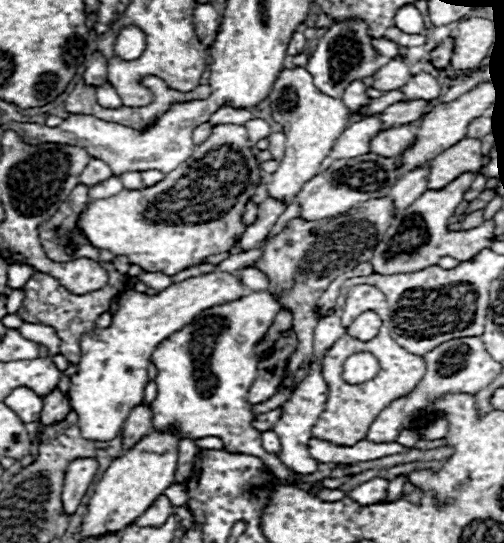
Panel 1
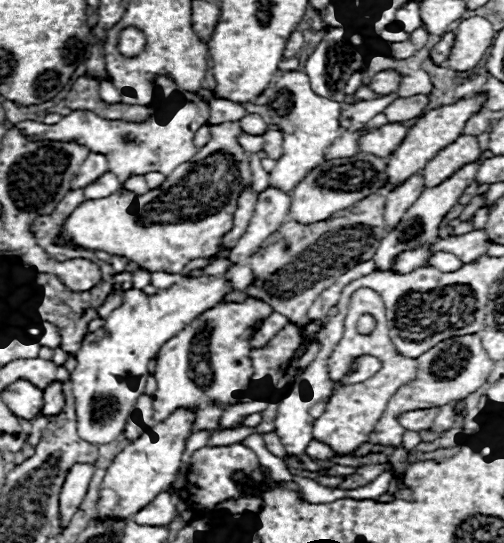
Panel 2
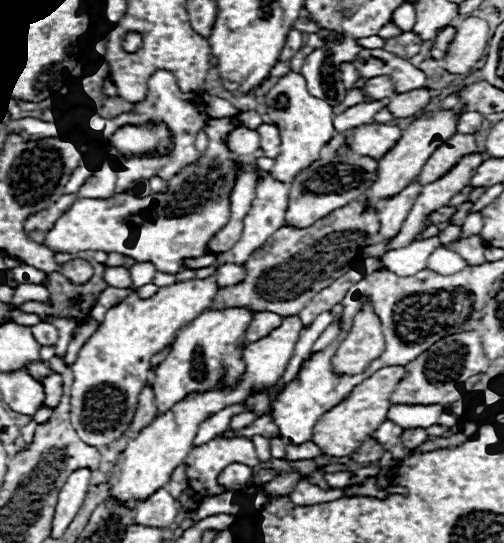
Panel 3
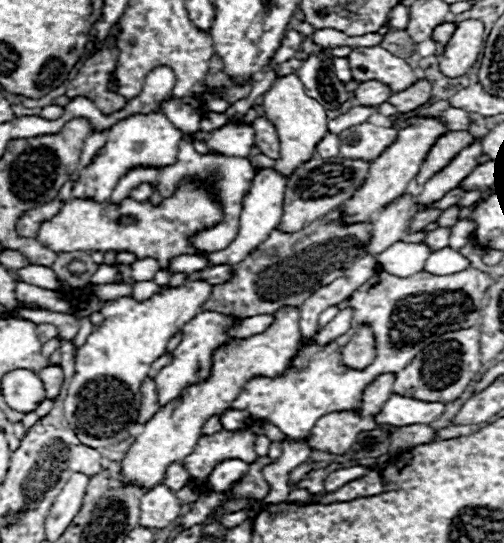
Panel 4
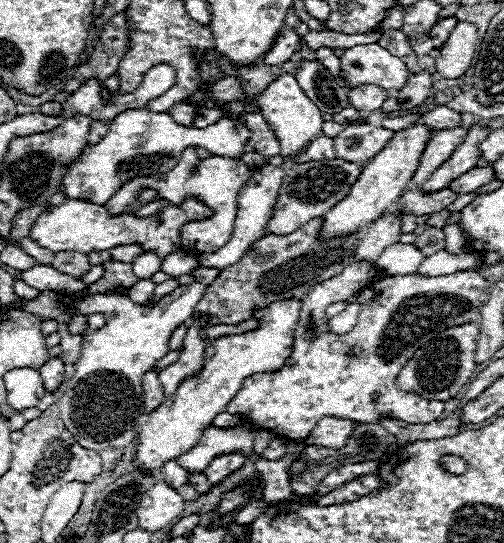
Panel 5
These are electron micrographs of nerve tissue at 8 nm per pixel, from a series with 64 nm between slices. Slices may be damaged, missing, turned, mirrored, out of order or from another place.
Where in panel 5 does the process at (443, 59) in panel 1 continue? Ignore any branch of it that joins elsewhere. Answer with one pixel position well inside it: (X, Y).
(440, 34)

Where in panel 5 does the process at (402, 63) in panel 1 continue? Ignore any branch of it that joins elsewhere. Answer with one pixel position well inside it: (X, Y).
(368, 97)

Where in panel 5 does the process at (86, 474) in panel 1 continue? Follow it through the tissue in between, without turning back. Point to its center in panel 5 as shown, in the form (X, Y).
(66, 502)

